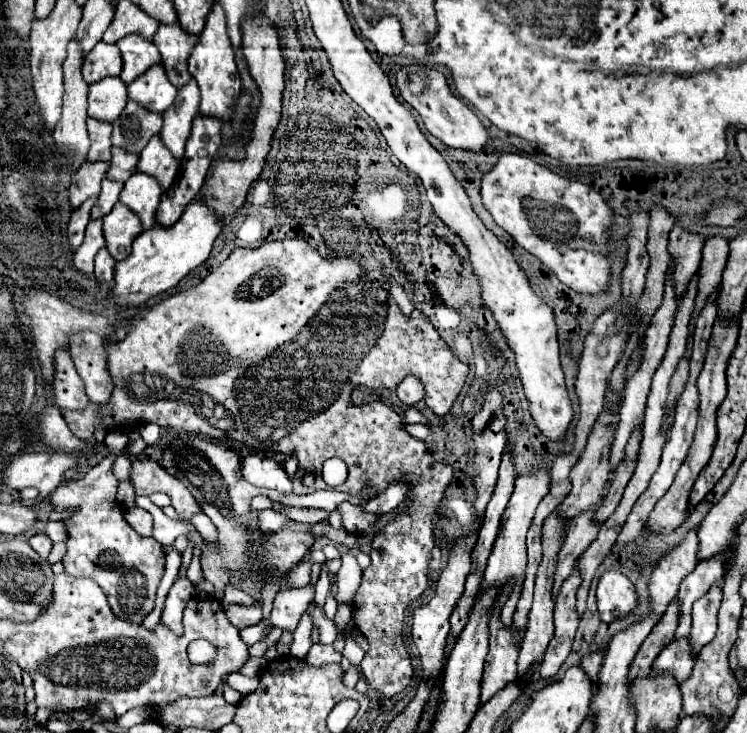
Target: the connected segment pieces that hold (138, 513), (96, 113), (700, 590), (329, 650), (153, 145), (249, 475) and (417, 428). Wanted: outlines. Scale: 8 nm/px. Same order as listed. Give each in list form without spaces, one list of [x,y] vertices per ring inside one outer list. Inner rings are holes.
[[[127,508],[125,510],[125,520],[127,524],[131,524],[131,528],[141,534],[141,536],[151,536],[151,530],[153,530],[153,516],[143,510],[143,508]]]
[[[117,78],[99,80],[89,86],[89,116],[113,122],[127,104],[127,84]]]
[[[713,556],[709,560],[699,562],[697,568],[681,582],[679,594],[677,594],[679,626],[677,626],[677,632],[675,632],[675,640],[689,636],[693,602],[699,600],[703,594],[707,594],[707,588],[711,588],[711,584],[717,584],[723,574],[725,574],[723,556]]]
[[[313,644],[305,662],[311,666],[323,666],[323,664],[331,664],[331,662],[341,662],[341,652],[337,652],[333,646],[325,646],[325,644]]]
[[[155,134],[153,140],[143,148],[137,168],[141,172],[157,178],[161,188],[167,190],[179,172],[179,160],[175,160],[175,156],[171,156],[171,152],[167,152],[163,140],[159,140],[159,134]]]
[[[247,456],[241,466],[241,474],[253,486],[273,488],[283,494],[291,492],[291,480],[281,462],[267,456]]]
[[[405,424],[405,430],[407,430],[411,436],[419,438],[419,440],[427,440],[429,434],[431,434],[425,424]]]

